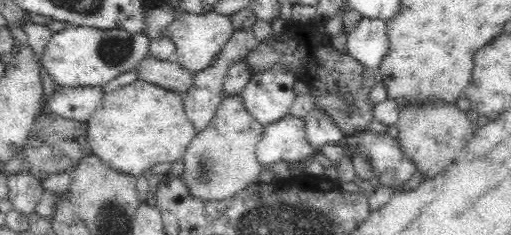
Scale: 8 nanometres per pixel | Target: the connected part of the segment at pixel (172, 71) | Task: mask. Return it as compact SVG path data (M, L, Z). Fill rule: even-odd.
M146 57L139 61L134 70L139 79L171 92L186 93L193 86L194 74L174 59L167 61Z

